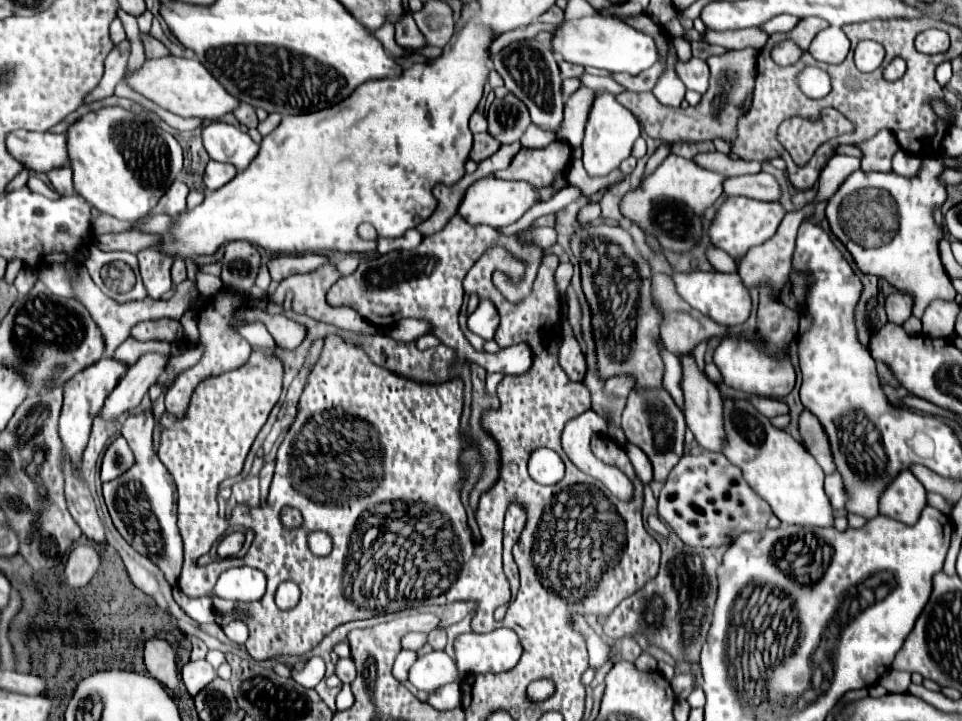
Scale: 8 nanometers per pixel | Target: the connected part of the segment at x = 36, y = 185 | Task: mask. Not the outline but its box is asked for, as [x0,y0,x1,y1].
[28,175,56,199]

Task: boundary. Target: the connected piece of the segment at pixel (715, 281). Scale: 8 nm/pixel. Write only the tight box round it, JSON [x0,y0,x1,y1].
[672,271,750,327]

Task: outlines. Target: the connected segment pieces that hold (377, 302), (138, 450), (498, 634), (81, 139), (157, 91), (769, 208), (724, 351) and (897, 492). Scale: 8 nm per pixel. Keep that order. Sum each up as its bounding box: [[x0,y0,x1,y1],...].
[[326,213,524,375],[102,413,182,585],[454,627,522,678],[68,107,182,223],[126,55,240,121],[708,197,786,261],[714,287,799,399],[878,469,926,525]]

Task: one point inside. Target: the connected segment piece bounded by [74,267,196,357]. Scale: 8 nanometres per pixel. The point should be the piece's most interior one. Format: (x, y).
(114, 320)

